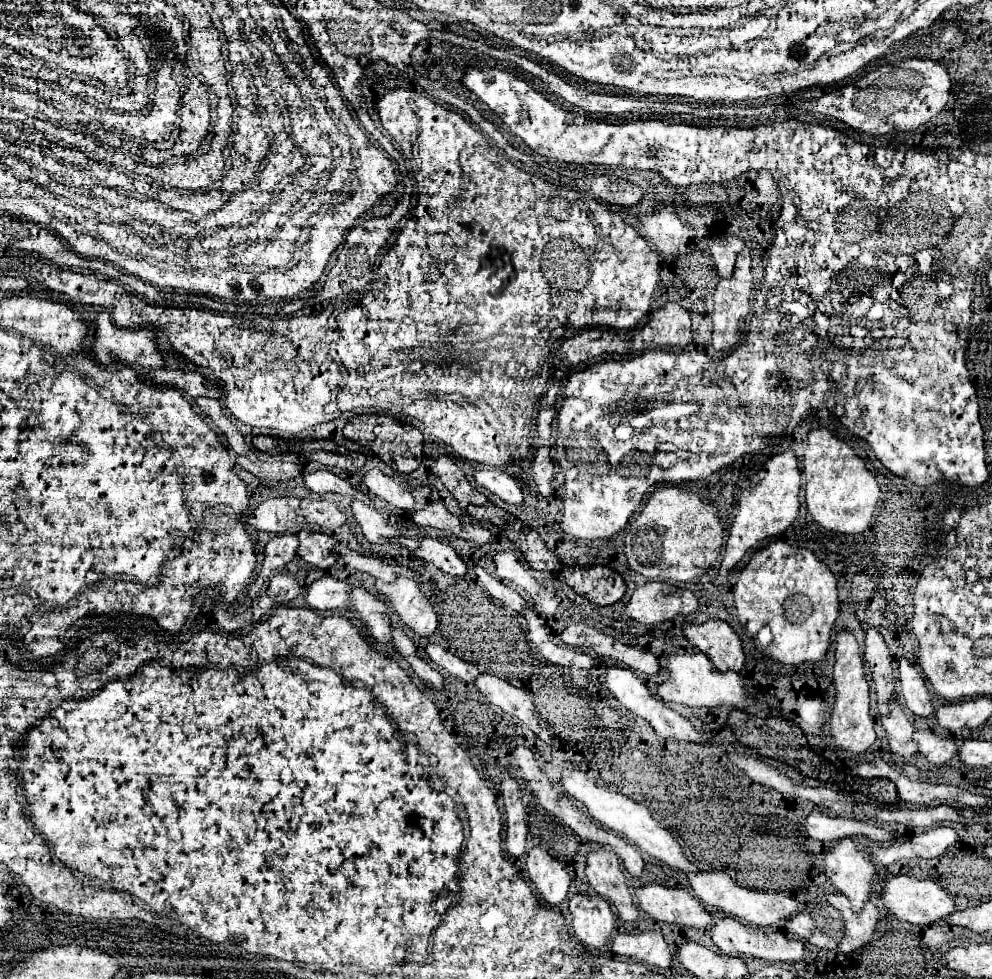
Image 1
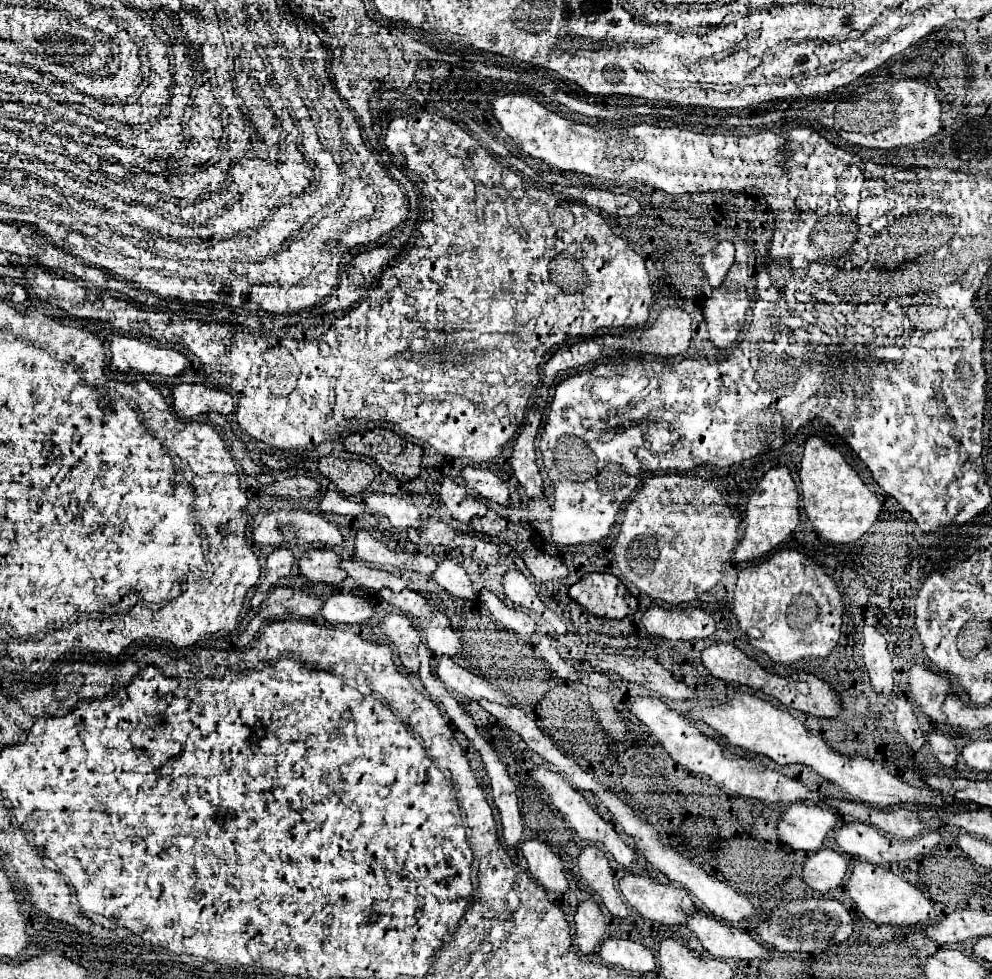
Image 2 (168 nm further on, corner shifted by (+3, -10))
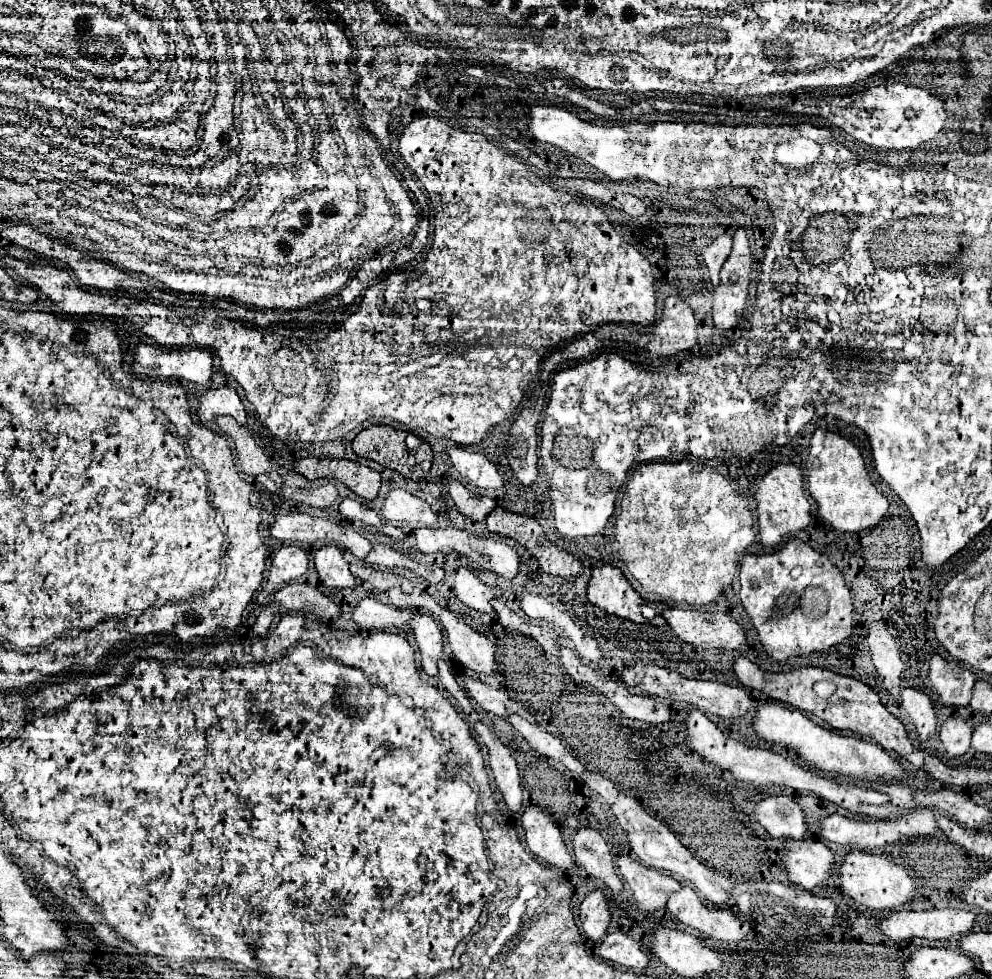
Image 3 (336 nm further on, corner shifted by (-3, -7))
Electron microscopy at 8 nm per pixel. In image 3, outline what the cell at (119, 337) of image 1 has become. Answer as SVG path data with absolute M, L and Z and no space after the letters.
M138 345L131 370L154 377L176 377L206 385L212 375L212 353L208 349L164 349Z

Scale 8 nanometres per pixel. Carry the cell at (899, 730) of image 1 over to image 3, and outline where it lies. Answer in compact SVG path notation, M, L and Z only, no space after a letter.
M902 689L902 705L916 725L920 741L928 741L936 733L936 715L928 695L918 689Z

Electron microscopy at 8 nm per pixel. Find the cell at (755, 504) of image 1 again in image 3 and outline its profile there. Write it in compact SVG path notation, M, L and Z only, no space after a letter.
M776 465L758 485L756 491L756 511L758 511L758 527L760 527L760 543L764 547L776 547L790 533L804 529L810 523L810 503L804 495L802 473L796 465Z

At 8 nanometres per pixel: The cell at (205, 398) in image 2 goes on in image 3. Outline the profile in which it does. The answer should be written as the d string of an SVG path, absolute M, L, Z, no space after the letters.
M220 387L220 389L208 389L198 397L198 419L202 423L208 423L216 419L218 415L232 415L240 425L246 423L246 411L240 401L240 395L232 387Z

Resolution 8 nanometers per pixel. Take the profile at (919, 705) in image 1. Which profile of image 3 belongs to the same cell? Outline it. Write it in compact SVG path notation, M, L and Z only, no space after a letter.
M932 655L928 677L934 693L944 705L964 707L970 703L970 693L976 681L972 671L958 667L958 663L946 661L940 655Z

